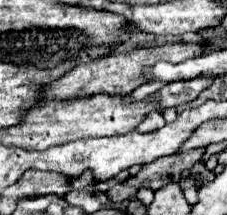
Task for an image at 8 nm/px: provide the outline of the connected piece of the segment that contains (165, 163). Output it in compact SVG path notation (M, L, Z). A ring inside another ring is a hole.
M191 149L187 153L175 153L161 157L153 163L147 163L141 167L141 171L135 177L127 179L127 185L133 185L137 189L161 189L167 183L179 183L179 173L185 169L191 169L203 155L205 149Z

